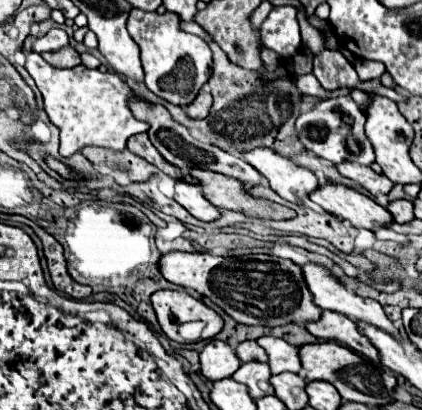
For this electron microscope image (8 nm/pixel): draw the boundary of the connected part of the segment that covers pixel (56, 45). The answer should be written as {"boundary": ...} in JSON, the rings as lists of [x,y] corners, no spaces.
{"boundary":[[[52,28],[46,36],[36,40],[36,44],[33,45],[32,49],[39,54],[43,52],[56,52],[62,46],[68,46],[68,44],[70,44],[68,34],[62,28]]]}

